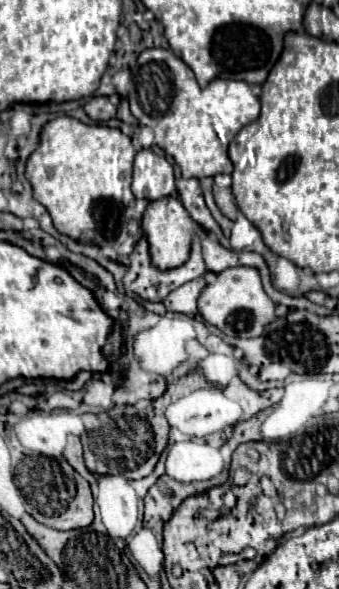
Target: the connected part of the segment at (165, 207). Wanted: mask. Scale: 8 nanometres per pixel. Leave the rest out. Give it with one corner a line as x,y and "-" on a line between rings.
161,198
159,202
149,202
145,214
143,214
143,230
149,240
149,250
151,250
151,262
161,268
177,268
189,258
189,248
191,248
191,236
193,236
193,220
187,214
185,206
181,200
175,198

